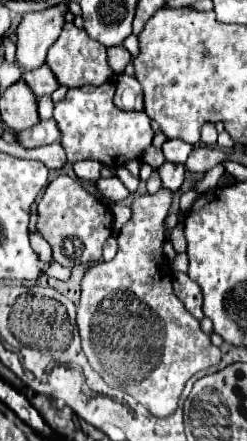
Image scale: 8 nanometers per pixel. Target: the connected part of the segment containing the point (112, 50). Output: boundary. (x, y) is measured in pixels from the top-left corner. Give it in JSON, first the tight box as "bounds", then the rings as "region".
{"bounds":[107,45,131,75],"region":[[[123,45],[109,47],[109,49],[107,49],[107,57],[109,57],[109,67],[111,67],[117,75],[123,73],[123,69],[131,63],[131,53],[129,53]]]}

